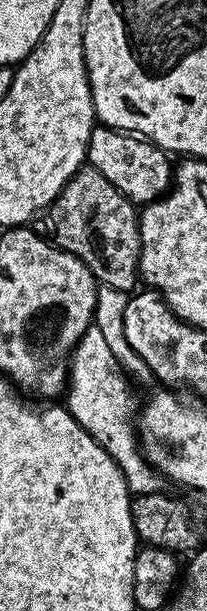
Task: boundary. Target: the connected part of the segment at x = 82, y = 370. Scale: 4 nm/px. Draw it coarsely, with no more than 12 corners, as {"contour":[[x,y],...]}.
{"contour":[[90,326],[70,356],[65,407],[119,465],[130,494],[160,490],[135,403]]}

